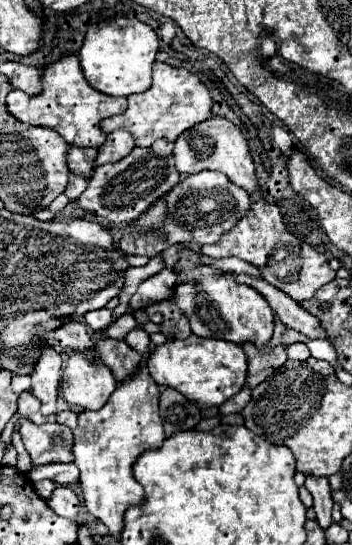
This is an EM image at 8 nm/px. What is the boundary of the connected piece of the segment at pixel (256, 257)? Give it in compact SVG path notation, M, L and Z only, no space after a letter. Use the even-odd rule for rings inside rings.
M265 199L255 201L251 205L251 213L247 213L247 217L243 217L239 221L239 225L237 225L237 245L243 245L245 255L231 255L231 257L239 257L247 263L257 265L261 269L261 275L271 285L285 291L295 301L311 299L313 293L319 287L323 287L325 283L329 283L335 277L335 271L329 269L327 259L321 253L317 253L311 245L307 245L307 243L299 241L297 237L293 237L285 229L279 207L269 205ZM295 279L299 279L299 283Z

